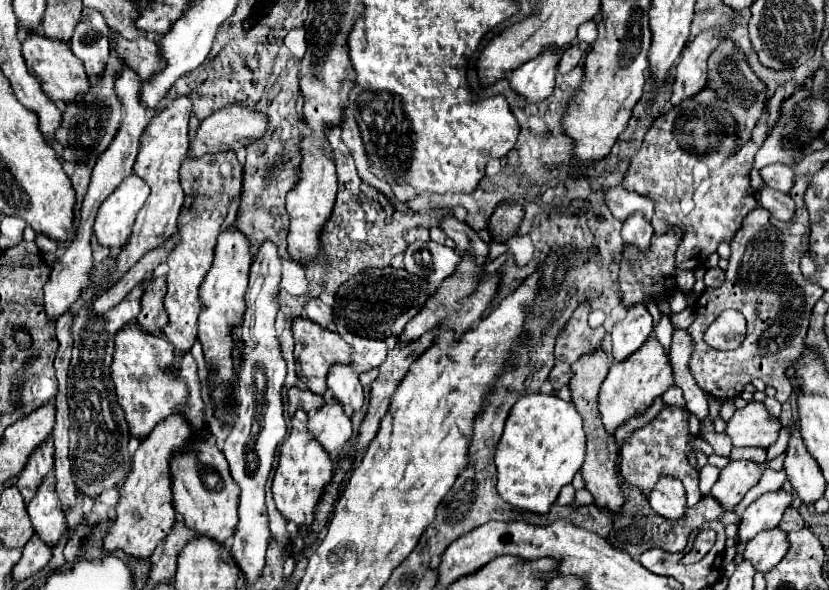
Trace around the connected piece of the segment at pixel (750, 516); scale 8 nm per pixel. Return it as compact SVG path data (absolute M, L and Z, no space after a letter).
M780 489L774 493L764 493L752 501L742 515L742 523L738 525L738 543L748 543L760 531L778 527L780 517L784 509L790 507L792 499L792 493Z

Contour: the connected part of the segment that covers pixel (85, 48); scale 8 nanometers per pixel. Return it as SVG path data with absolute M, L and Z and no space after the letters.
M84 7L80 27L72 35L70 49L84 63L88 75L96 75L104 69L110 57L110 27L106 25L100 11L92 7Z

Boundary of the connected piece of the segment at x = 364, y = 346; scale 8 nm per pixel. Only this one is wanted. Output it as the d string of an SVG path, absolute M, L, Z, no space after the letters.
M356 337L352 343L352 349L356 353L356 371L364 373L372 367L378 367L388 351L386 339L374 339L374 337Z

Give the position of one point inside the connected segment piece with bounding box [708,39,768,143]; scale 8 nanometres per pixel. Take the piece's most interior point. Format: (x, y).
(728, 73)

